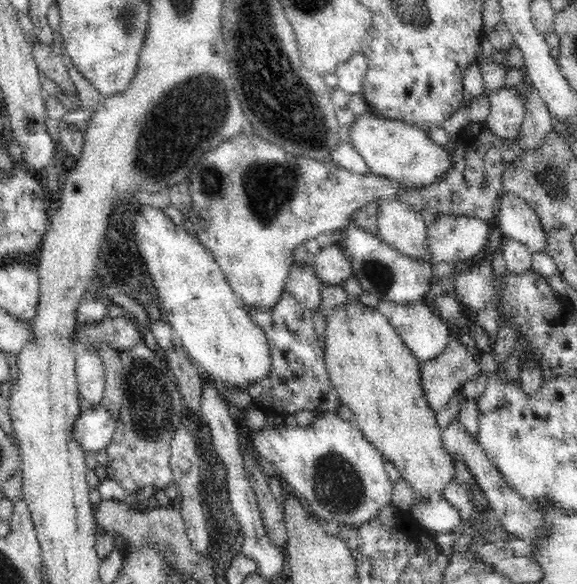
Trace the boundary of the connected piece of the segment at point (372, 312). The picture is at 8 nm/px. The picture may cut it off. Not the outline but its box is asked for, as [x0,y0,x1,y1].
[323,299,457,501]

